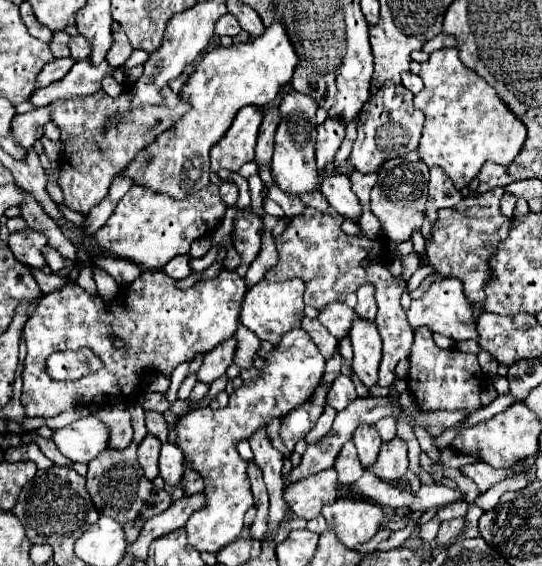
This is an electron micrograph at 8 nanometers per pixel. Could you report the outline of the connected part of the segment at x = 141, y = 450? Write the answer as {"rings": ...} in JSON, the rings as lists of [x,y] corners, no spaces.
{"rings":[[[146,434],[146,438],[138,446],[138,462],[144,470],[144,476],[148,480],[154,480],[158,476],[158,458],[160,458],[160,446],[162,442],[154,438],[152,434]]]}

